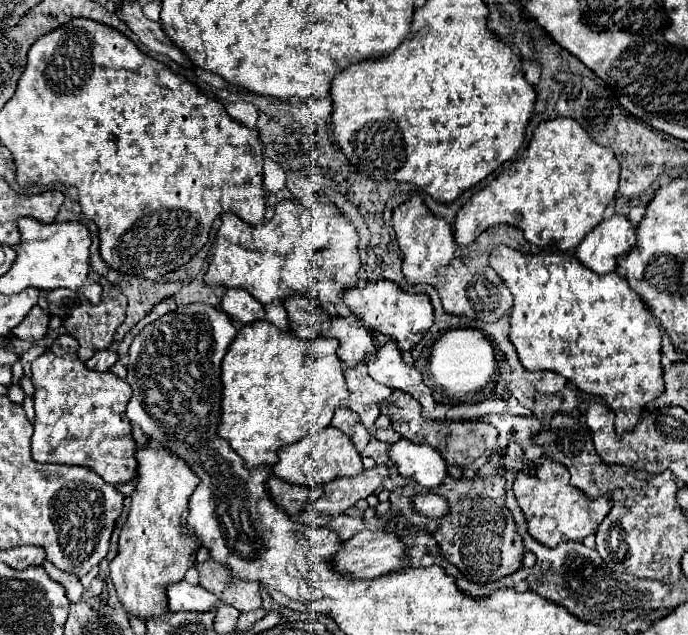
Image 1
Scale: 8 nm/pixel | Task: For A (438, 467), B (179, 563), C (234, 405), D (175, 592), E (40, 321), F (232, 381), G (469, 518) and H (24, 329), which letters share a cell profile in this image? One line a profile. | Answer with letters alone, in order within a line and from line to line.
A
B
C F
D
E H
G

